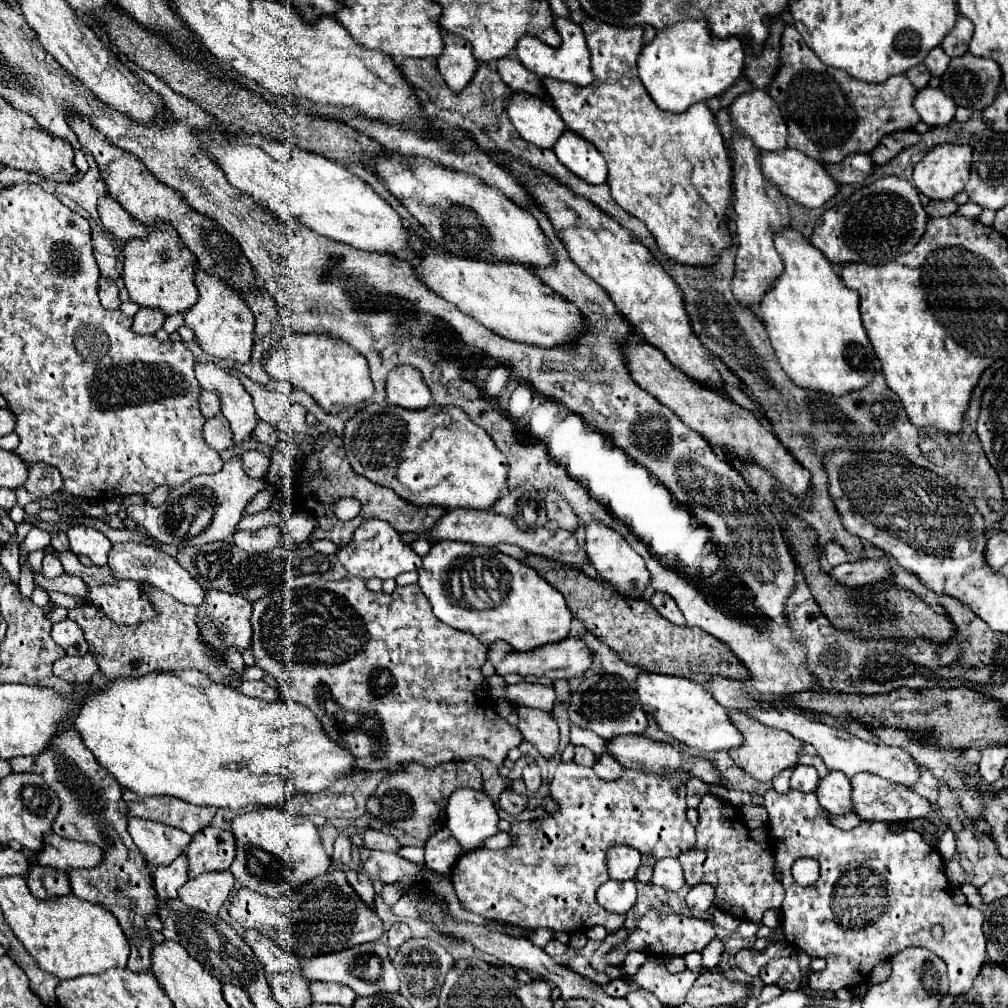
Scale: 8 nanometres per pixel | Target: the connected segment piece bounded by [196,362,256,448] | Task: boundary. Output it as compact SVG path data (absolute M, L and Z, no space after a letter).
M196 362L196 378L202 390L210 390L220 398L222 414L230 422L234 448L240 446L246 438L250 438L256 426L256 414L250 394L240 386L236 376L230 376L216 364L198 364Z

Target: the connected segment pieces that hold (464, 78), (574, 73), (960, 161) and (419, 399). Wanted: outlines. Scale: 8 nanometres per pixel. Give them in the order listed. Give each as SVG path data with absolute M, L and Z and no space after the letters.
M444 34L444 54L438 60L438 72L454 92L464 90L478 70L478 60L472 54L472 46L464 38Z
M556 18L554 26L556 26L556 30L562 38L562 44L558 48L552 48L552 46L544 44L542 40L526 34L516 44L516 58L530 72L538 74L540 78L556 78L556 80L572 82L572 84L578 84L578 86L588 86L592 82L592 72L590 72L590 54L588 54L588 46L586 46L582 28L578 24L574 24L570 18Z
M938 144L914 166L914 186L932 200L950 200L964 190L970 160L972 146Z
M398 366L388 374L386 400L406 410L424 410L432 404L430 390L422 374L412 366Z

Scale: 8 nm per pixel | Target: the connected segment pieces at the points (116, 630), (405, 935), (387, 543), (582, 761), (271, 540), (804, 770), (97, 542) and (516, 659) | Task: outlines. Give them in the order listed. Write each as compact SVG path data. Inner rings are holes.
M142 584L142 592L148 596L152 602L152 608L156 610L156 616L134 624L134 626L124 626L116 624L114 620L106 618L102 610L98 610L94 604L86 602L80 608L68 610L68 618L72 618L84 632L84 638L90 646L90 654L96 658L100 672L108 680L118 680L118 678L140 678L150 672L168 672L168 670L198 670L212 678L214 682L220 682L224 686L234 686L238 688L242 682L244 672L232 670L222 656L212 652L212 646L202 640L196 616L198 608L188 606L182 602L176 602L172 596L164 594L160 588L152 584Z
M394 924L394 926L388 930L388 946L392 946L392 948L402 946L408 938L410 938L410 928L408 928L408 924Z
M368 520L360 524L354 530L352 540L346 546L338 548L336 558L348 570L348 574L360 576L364 580L370 580L370 578L388 580L388 578L396 578L402 572L414 572L422 566L422 558L408 544L404 544L398 532L384 520Z
M576 746L574 752L576 752L574 762L576 762L578 766L592 766L592 762L596 762L596 754L594 754L592 750L584 748L584 746Z
M276 526L262 528L258 532L236 532L234 534L234 544L248 552L248 554L264 554L280 546L282 542L282 530Z
M796 766L794 772L792 772L792 780L790 780L790 786L796 788L796 790L802 790L802 792L814 792L816 786L818 786L820 778L818 778L818 772L816 768L812 766Z
M76 524L76 526L70 526L66 530L66 536L70 540L70 550L74 554L88 556L96 566L104 566L106 564L108 550L112 548L112 544L102 532Z
M566 638L560 644L548 644L530 652L516 652L506 642L496 640L488 646L486 656L488 656L488 662L492 662L492 666L496 668L496 674L500 676L520 674L520 676L538 676L538 678L552 678L552 680L558 680L558 678L570 680L570 678L582 676L592 664L592 654L588 654L588 648L580 638Z

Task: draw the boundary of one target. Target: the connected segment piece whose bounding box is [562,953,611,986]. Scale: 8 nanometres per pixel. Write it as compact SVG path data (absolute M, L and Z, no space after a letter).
M580 953L568 962L562 963L562 965L568 966L568 968L578 972L578 974L582 974L582 976L596 980L602 986L607 985L611 981L604 973L595 971L590 966L588 959Z

